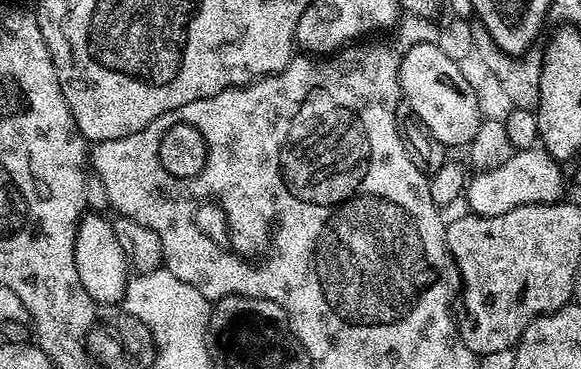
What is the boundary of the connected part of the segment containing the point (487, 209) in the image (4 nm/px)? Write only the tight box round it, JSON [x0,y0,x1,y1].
[466,147,565,217]

